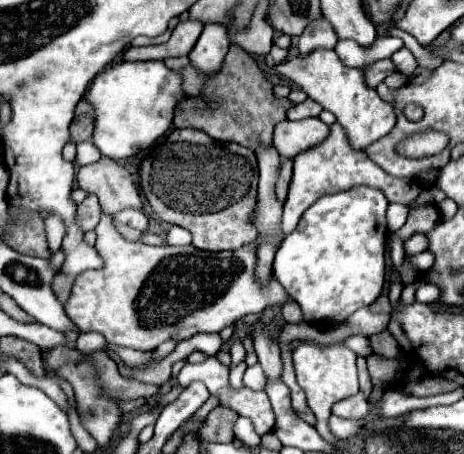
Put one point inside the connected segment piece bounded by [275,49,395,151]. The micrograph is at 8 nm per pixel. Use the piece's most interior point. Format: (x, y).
(365, 117)

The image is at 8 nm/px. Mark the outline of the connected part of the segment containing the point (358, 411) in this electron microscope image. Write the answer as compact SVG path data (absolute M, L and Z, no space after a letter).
M361 390L356 395L335 403L331 409L333 415L347 419L361 419L367 415L367 411L369 411L369 403Z

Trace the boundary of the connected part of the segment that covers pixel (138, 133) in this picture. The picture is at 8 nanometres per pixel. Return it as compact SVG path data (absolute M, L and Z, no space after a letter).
M123 61L105 69L93 79L89 93L85 95L97 111L93 133L95 147L101 155L115 161L129 159L139 151L153 147L159 137L169 133L173 107L183 95L181 77L167 69L163 61Z

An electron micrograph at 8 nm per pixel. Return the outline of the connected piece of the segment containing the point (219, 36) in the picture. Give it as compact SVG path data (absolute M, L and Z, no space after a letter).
M205 25L201 37L189 53L189 61L203 75L217 73L229 45L229 29L225 25Z

